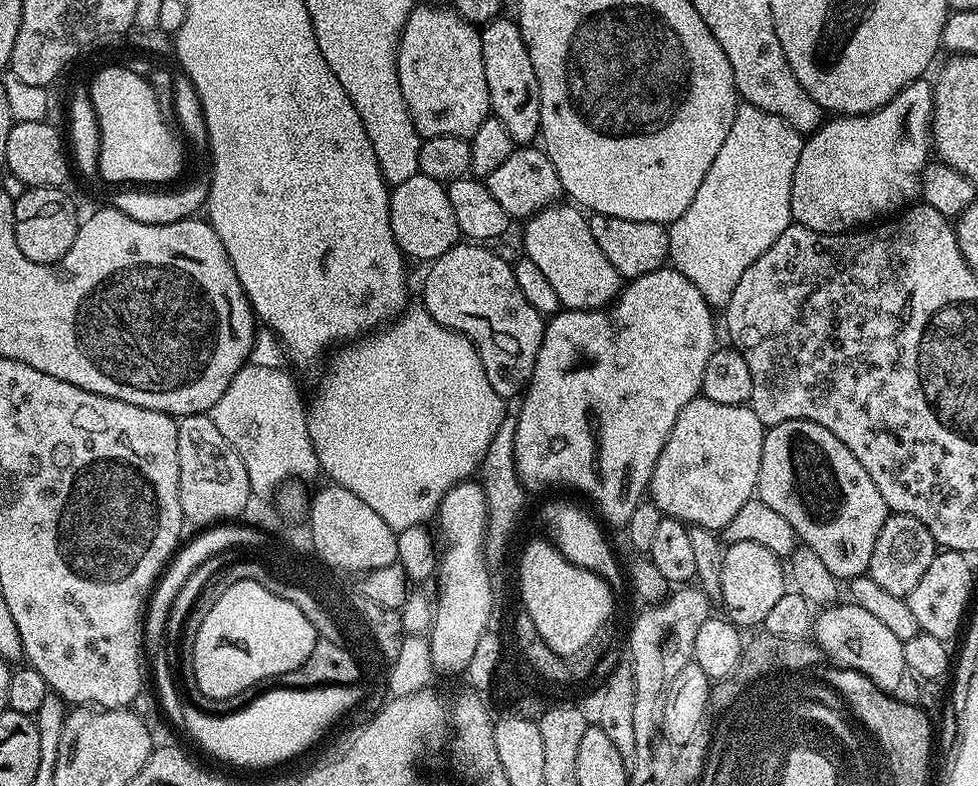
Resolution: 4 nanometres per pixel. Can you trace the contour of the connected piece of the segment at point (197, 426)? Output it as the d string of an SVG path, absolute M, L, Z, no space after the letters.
M199 412L193 416L181 416L176 429L178 430L178 490L185 525L192 527L193 524L193 529L203 530L221 522L235 521L239 515L240 505L244 505L247 485L250 483L242 458L231 448L230 442L218 432L218 427L208 414Z

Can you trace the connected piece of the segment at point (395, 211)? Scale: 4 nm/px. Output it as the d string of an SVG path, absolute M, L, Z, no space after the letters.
M427 174L406 178L406 182L395 185L388 197L388 205L390 230L394 230L394 238L405 257L431 262L446 254L446 250L453 248L461 239L447 187Z

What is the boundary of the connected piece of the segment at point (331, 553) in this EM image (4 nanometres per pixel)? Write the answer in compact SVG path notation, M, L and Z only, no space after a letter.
M325 483L325 488L312 492L310 499L315 503L309 512L312 526L316 529L316 544L325 552L330 563L347 565L355 572L363 573L374 568L385 568L396 564L396 533L370 508L352 489L340 484Z

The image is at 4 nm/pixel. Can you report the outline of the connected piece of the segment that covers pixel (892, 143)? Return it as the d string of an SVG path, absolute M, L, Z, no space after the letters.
M921 78L910 82L898 94L894 94L886 106L873 112L861 116L833 115L812 137L809 135L805 139L802 154L798 154L798 166L794 166L794 186L790 190L790 206L795 223L815 232L850 232L899 213L921 195L920 175L924 173L924 167L930 163L934 152L933 85L926 81Z

